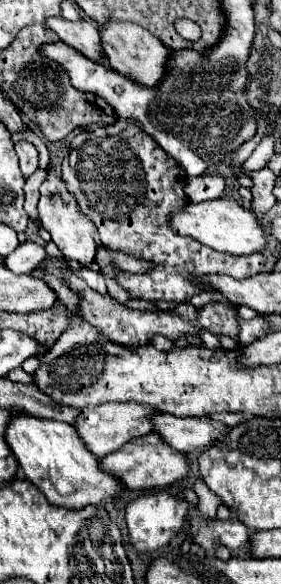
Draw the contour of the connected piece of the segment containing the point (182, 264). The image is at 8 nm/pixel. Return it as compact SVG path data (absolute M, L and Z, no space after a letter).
M118 120L110 126L100 126L96 130L80 132L70 142L70 152L62 162L62 180L66 182L70 194L76 196L80 210L96 224L100 242L106 250L112 252L124 252L134 258L148 260L152 264L152 270L144 274L130 274L130 272L118 272L116 282L130 294L130 298L138 300L150 300L150 302L184 302L196 294L202 292L216 292L212 286L202 286L196 280L210 274L226 274L238 280L250 278L254 274L262 272L262 258L264 254L250 254L250 256L232 256L224 252L216 252L208 246L202 246L192 236L180 236L170 226L170 214L182 210L188 204L188 198L184 194L186 186L186 172L182 166L170 158L154 138L150 138L140 126L136 126L132 120Z

